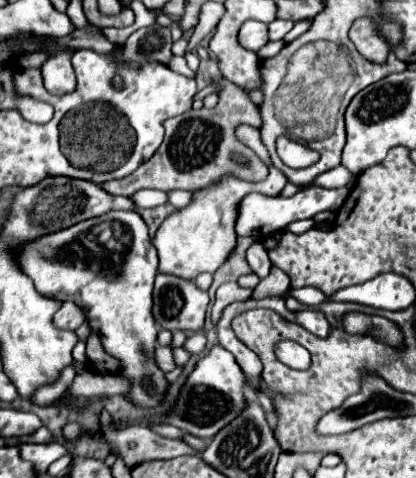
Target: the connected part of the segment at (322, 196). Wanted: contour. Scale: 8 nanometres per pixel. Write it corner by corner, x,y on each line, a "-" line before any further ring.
320,186
302,188
294,196
290,196
290,198
282,198
282,196
270,198
270,196
256,194
256,192
254,194
248,194
238,204
236,234
238,236
258,236
258,238
262,238
264,234
280,232
280,230
284,230
294,220
312,218
314,214
318,214
322,210
336,212
344,204
346,196
348,196
348,188
320,188

